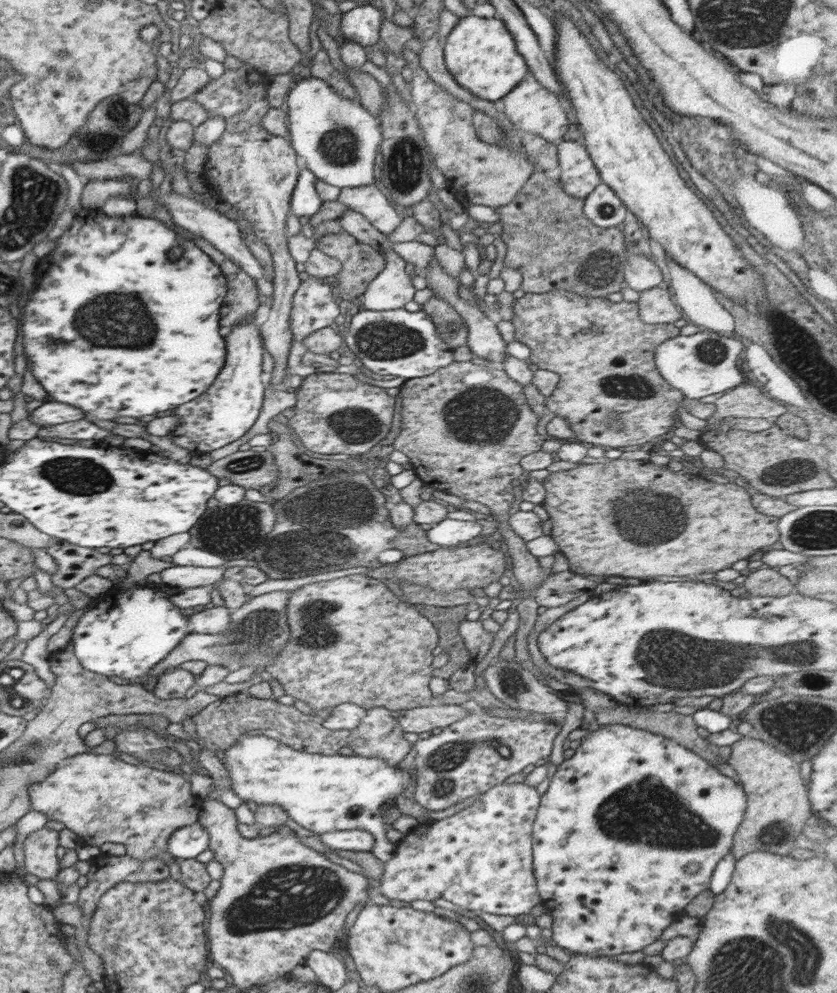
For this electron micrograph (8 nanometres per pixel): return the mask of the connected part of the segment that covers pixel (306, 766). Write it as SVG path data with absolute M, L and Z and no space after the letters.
M262 732L246 733L224 753L223 765L231 778L232 791L243 803L252 801L257 805L280 806L287 811L292 820L316 834L338 830L366 830L374 835L375 846L372 853L382 862L390 860L395 854L395 845L388 842L387 823L382 815L383 808L412 784L412 776L398 768L398 764L388 766L386 760L378 756L348 754L348 750L336 755L320 755L291 749L281 741L269 738Z

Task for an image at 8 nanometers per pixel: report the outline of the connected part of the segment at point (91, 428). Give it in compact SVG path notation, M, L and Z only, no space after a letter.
M76 420L76 422L68 421L60 424L41 427L37 432L38 438L47 436L56 438L73 438L74 440L100 440L106 436L112 436L108 430L88 422L88 420Z

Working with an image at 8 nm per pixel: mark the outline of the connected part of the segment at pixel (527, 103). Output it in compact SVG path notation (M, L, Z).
M532 74L519 82L509 94L501 99L504 115L511 120L518 135L525 133L537 134L552 143L560 143L568 130L567 108L561 97L544 88Z

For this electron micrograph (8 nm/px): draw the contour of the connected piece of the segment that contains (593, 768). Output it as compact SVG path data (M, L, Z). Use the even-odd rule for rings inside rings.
M613 724L589 732L581 738L580 746L574 755L557 766L546 793L542 795L532 829L533 871L537 887L548 914L553 918L551 926L554 942L560 947L581 954L597 956L614 956L624 952L638 952L657 940L662 932L684 913L684 908L702 892L709 888L711 876L716 865L731 852L734 835L742 822L746 810L746 794L742 785L722 773L714 771L714 767L692 749L683 747L674 739L646 729L632 728L626 725ZM692 863L700 864L698 873L688 873L686 867Z

